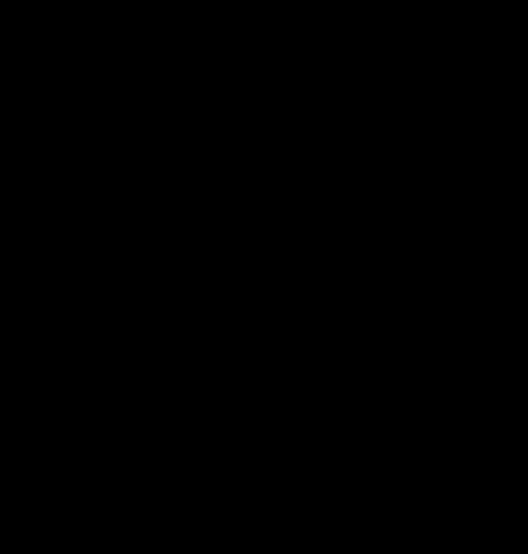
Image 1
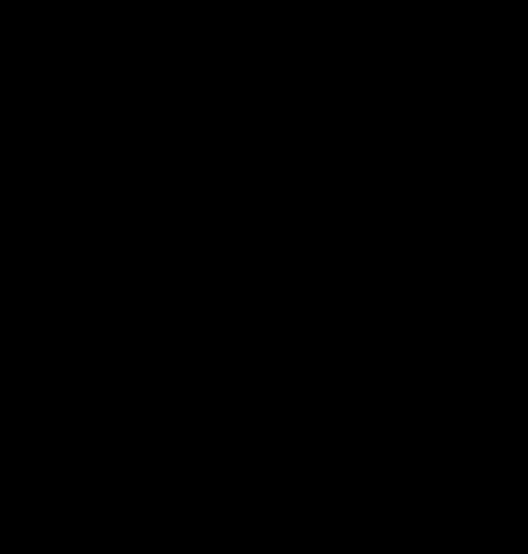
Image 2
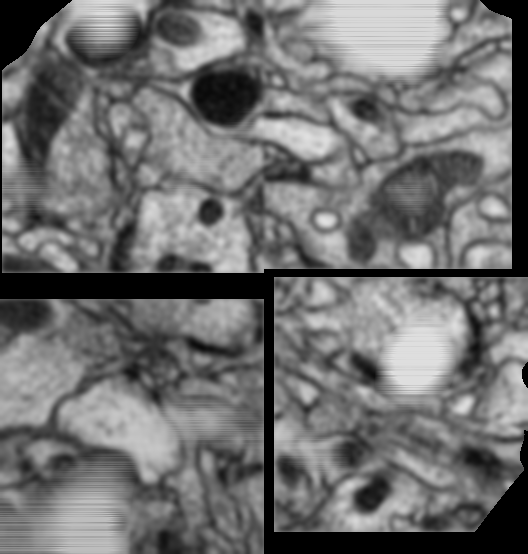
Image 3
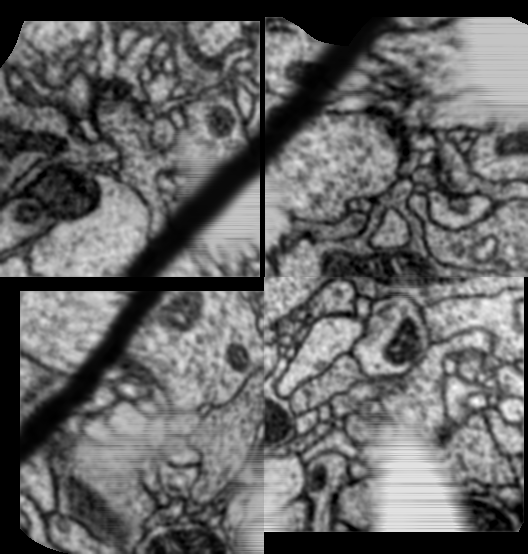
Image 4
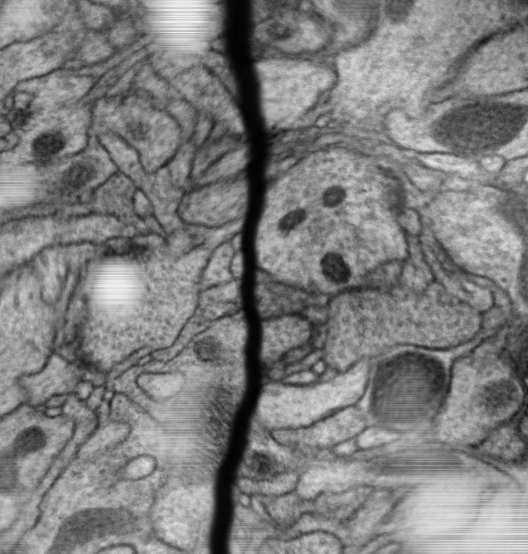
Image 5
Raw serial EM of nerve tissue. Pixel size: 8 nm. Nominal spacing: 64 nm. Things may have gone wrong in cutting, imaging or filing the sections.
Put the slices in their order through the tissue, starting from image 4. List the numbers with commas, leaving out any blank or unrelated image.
4, 3, 5

